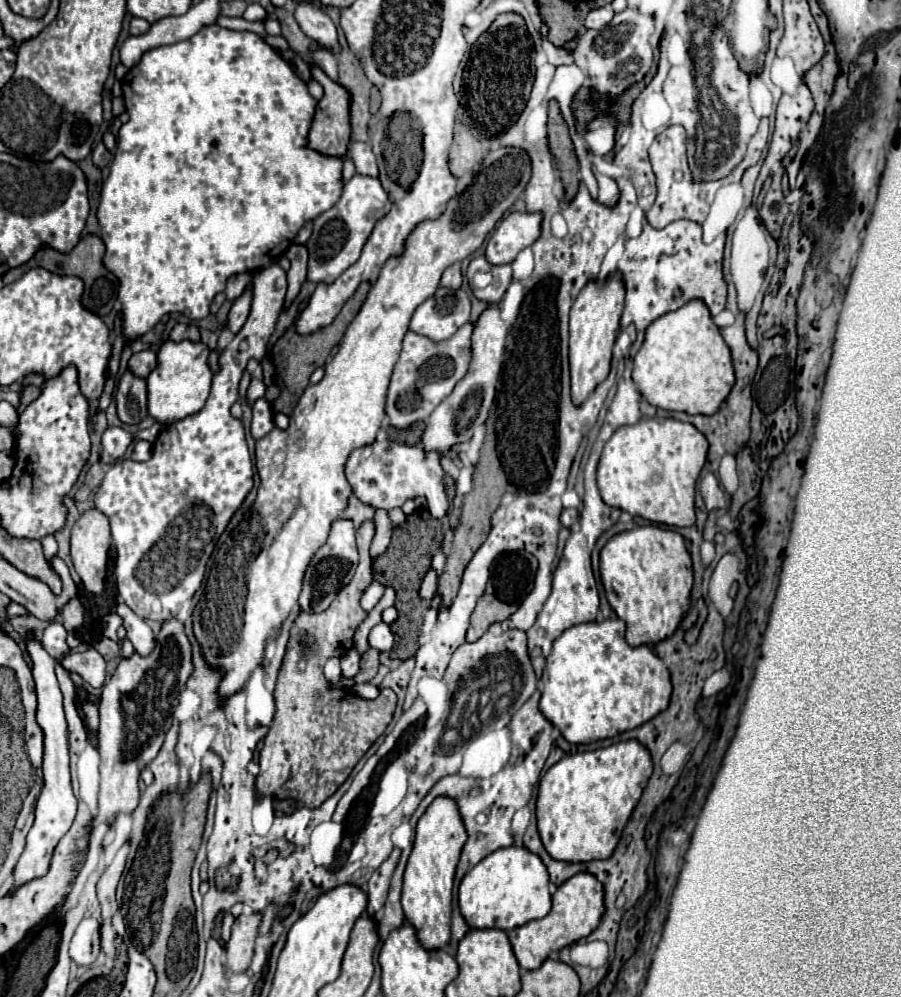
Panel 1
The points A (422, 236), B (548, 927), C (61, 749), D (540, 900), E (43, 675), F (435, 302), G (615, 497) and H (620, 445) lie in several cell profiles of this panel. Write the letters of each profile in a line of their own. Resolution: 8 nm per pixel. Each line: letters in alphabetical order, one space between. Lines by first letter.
A
B
C E
D
F
G H

